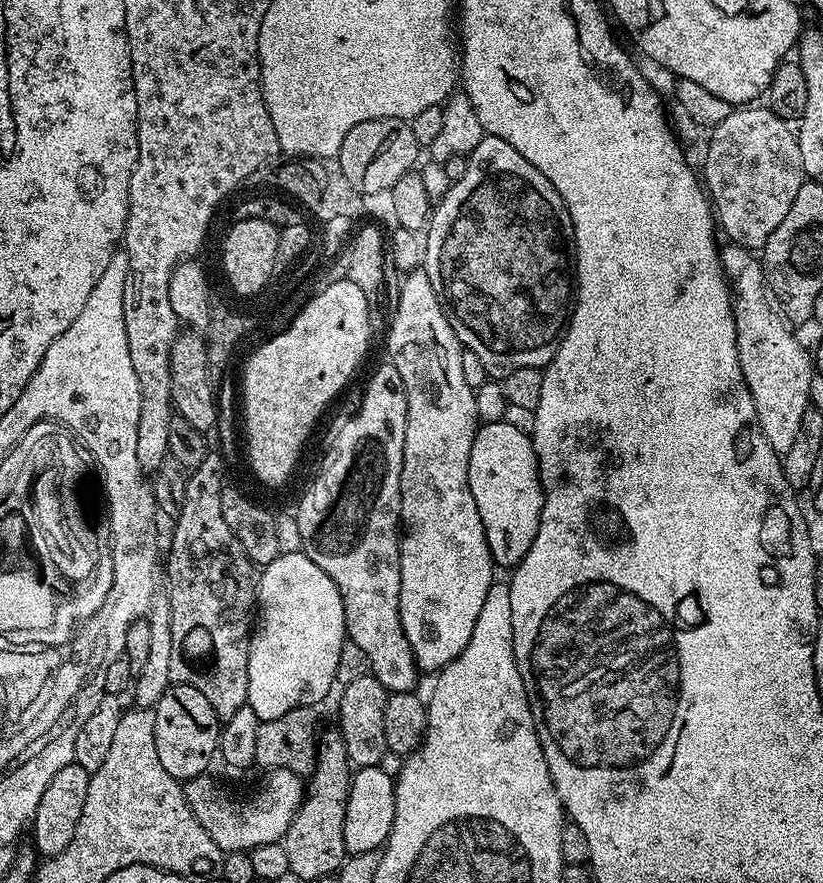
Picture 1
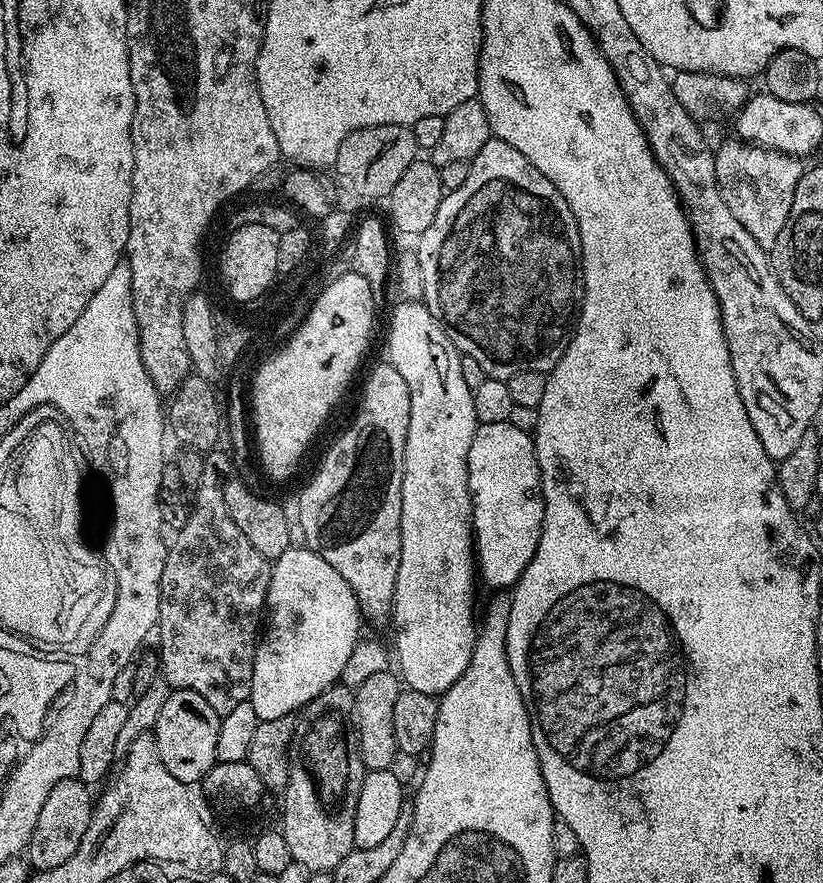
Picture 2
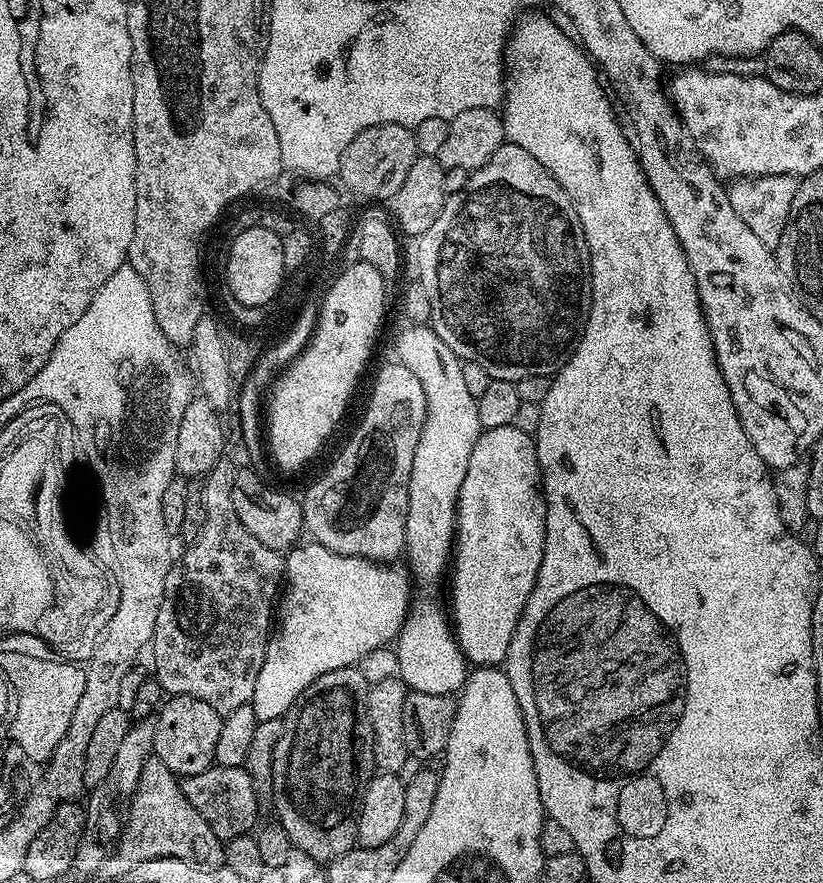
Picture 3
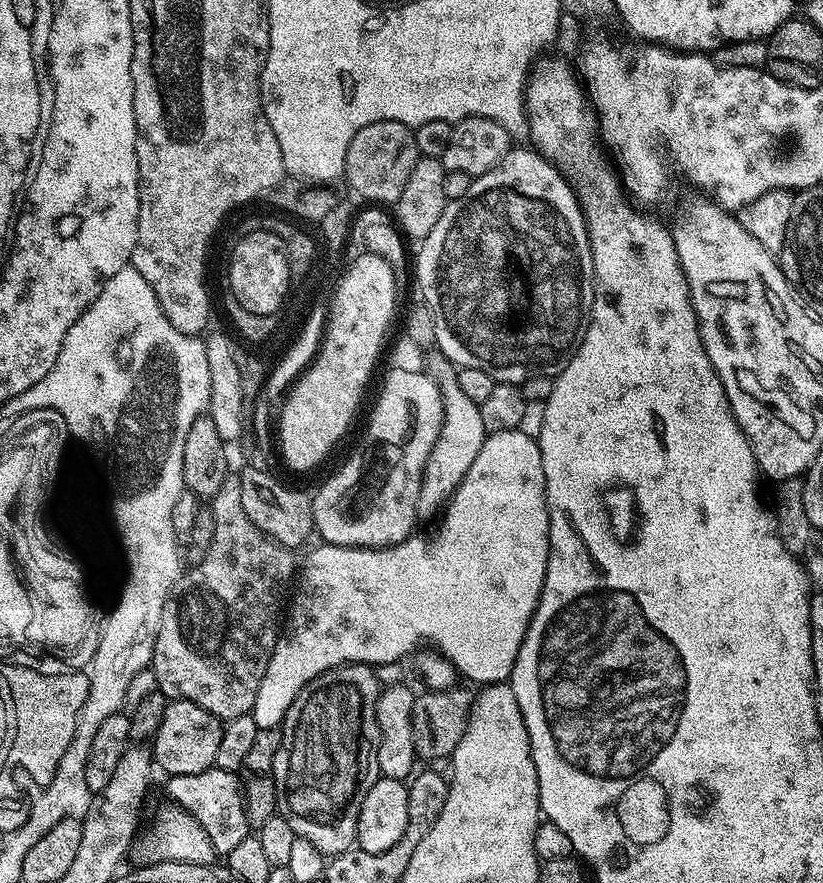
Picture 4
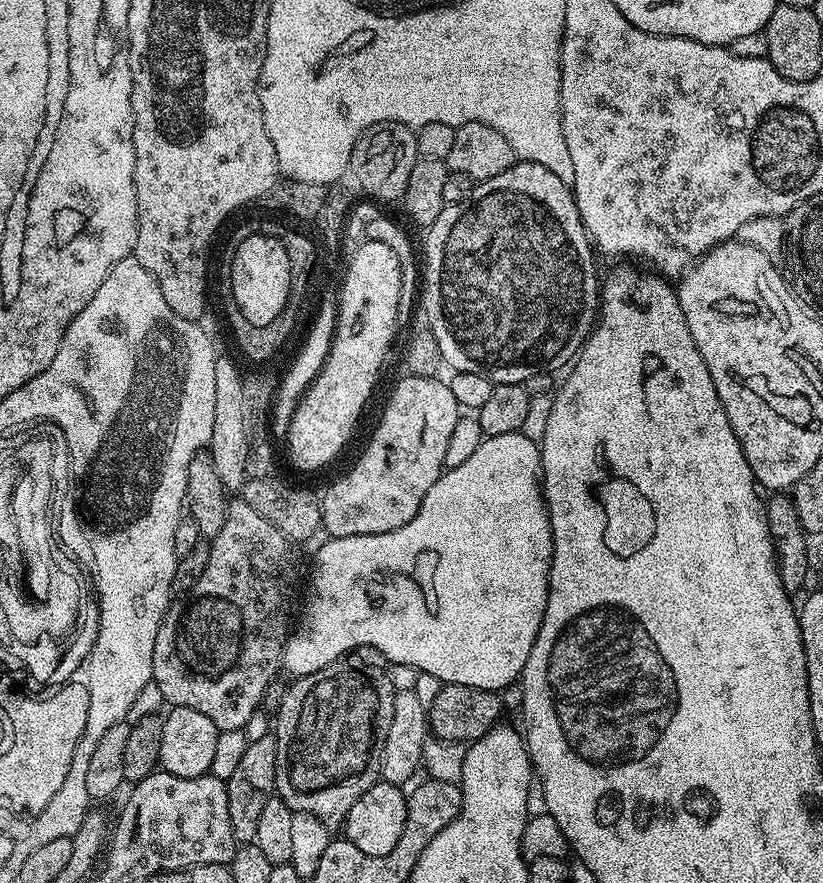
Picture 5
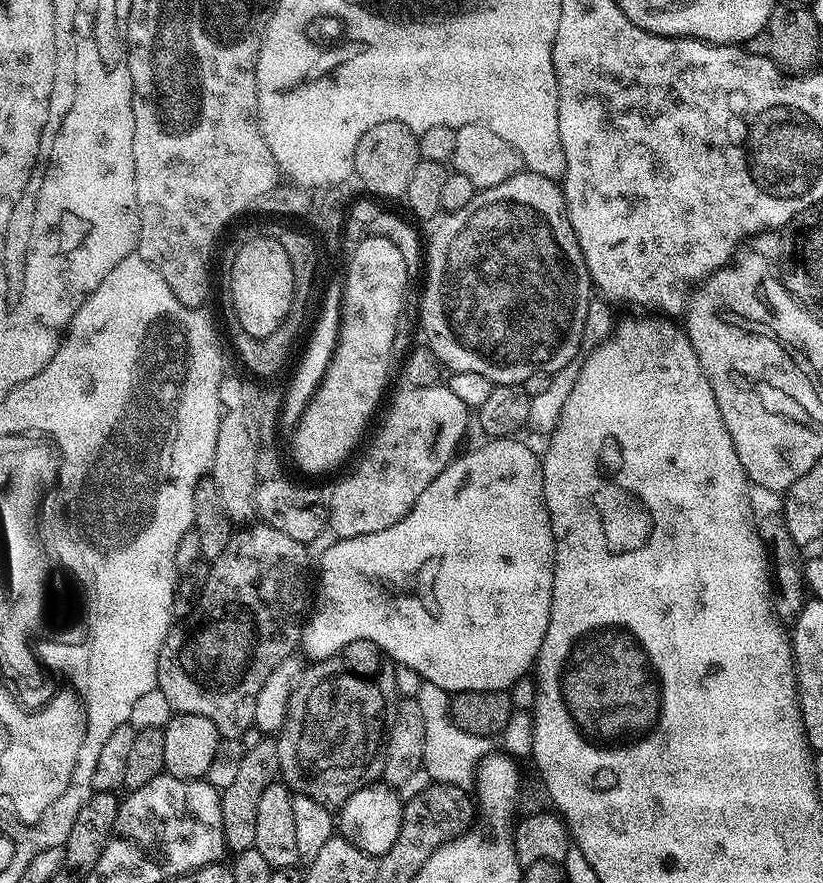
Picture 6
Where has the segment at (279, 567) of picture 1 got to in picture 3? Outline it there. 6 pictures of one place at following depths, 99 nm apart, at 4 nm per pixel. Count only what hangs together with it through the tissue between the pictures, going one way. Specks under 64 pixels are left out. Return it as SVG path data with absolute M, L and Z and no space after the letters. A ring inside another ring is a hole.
M318 543L295 547L287 553L286 587L278 604L278 630L271 633L266 658L262 670L258 670L258 682L252 695L251 706L260 721L281 719L299 700L306 686L322 678L322 674L359 665L371 651L387 648L395 641L408 617L414 593L409 569L400 566L396 562L373 562L334 554Z

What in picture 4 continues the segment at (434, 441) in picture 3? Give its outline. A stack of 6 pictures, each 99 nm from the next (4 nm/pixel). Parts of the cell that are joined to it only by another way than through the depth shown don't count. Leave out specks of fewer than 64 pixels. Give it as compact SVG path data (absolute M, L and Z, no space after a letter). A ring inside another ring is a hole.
M456 383L448 384L443 389L444 394L444 421L442 430L438 434L438 442L434 442L434 450L426 462L426 470L422 478L422 490L418 494L418 513L421 517L435 517L437 512L447 503L452 491L455 490L462 478L466 478L466 470L470 470L470 462L478 458L478 450L482 450L485 438L482 426L482 414L479 404L470 402L462 390L458 390Z

